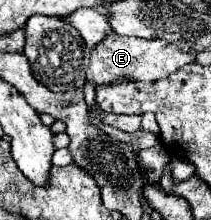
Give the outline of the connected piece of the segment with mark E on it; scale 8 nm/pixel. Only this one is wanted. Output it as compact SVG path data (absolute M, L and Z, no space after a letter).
M115 33L107 35L103 43L91 49L91 65L87 69L87 79L95 81L95 85L109 85L113 81L157 81L179 67L193 63L195 53L191 51L191 43L163 43L159 39L135 39L135 37L119 37Z

